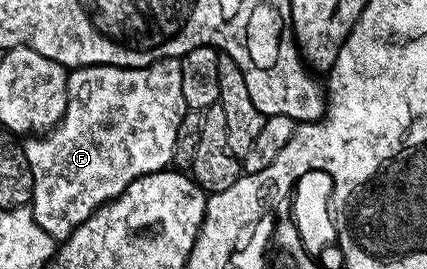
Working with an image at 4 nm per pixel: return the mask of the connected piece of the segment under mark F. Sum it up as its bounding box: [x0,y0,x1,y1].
[23,59,184,242]

